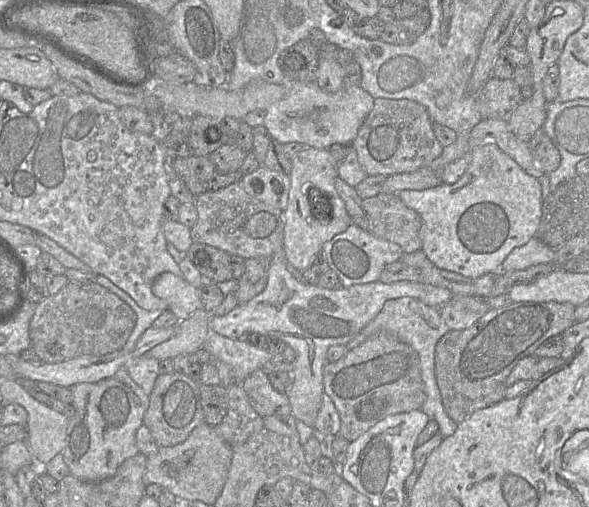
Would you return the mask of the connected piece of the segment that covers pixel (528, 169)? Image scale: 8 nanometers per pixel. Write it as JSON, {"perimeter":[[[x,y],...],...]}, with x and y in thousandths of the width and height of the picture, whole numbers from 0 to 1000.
{"perimeter":[[[837,229],[817,237],[796,260],[798,300],[801,294],[842,284],[898,345],[915,353],[925,339],[908,320],[898,282],[878,272],[862,252],[859,231]]]}

